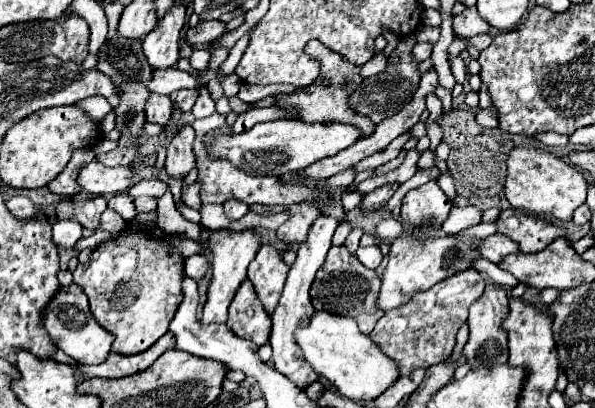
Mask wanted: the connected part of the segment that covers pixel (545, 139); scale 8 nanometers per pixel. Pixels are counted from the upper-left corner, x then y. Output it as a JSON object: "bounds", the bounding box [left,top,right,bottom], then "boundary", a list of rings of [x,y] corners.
{"bounds":[534,131,568,145],"boundary":[[[546,131],[546,133],[536,133],[534,139],[542,145],[568,145],[568,137],[566,135],[558,135],[558,133],[552,133],[552,131]]]}

